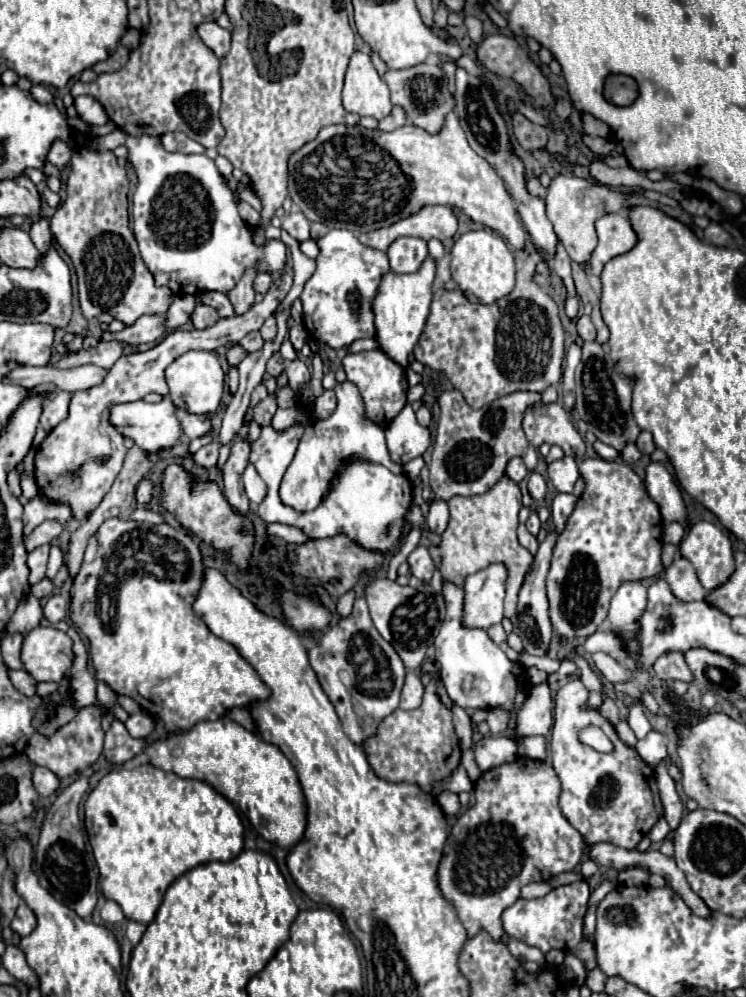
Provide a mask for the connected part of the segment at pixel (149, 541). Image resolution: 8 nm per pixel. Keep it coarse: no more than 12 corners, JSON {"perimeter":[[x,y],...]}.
{"perimeter":[[110,518],[72,580],[96,680],[168,732],[270,690],[192,612],[196,542]]}

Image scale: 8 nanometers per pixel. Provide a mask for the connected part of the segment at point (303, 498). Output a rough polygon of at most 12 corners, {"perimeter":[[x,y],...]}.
{"perimeter":[[338,384],[336,410],[308,424],[280,500],[310,512],[350,456],[394,474],[384,428],[358,388]]}

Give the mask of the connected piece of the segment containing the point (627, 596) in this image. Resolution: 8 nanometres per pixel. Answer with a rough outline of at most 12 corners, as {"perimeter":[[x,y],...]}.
{"perimeter":[[624,582],[612,598],[608,620],[638,654],[638,618],[646,586]]}

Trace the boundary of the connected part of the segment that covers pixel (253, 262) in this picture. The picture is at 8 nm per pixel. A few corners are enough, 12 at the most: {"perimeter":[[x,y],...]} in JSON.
{"perimeter":[[128,136],[132,226],[158,286],[282,272],[214,160]]}

